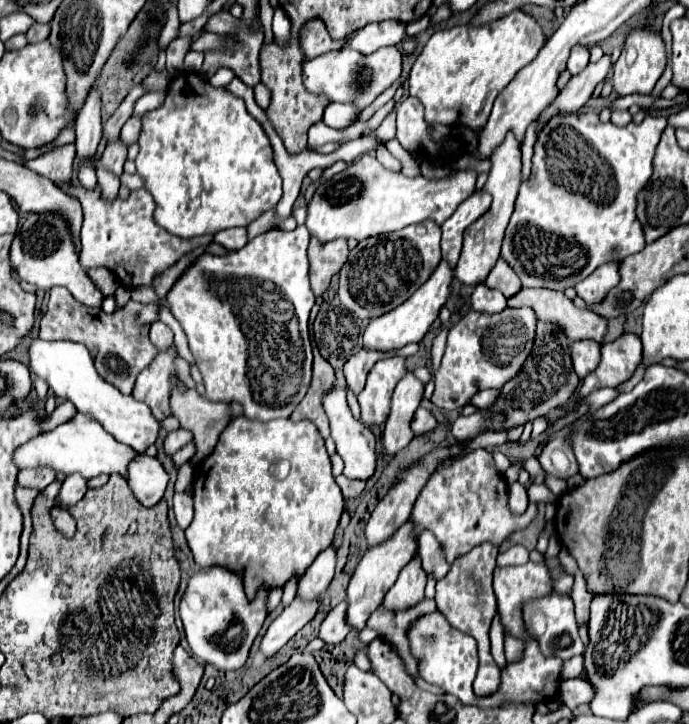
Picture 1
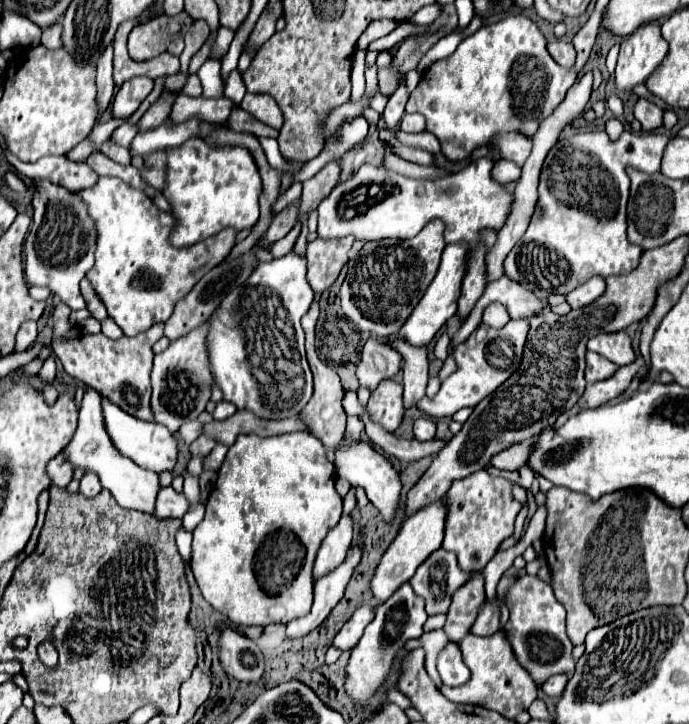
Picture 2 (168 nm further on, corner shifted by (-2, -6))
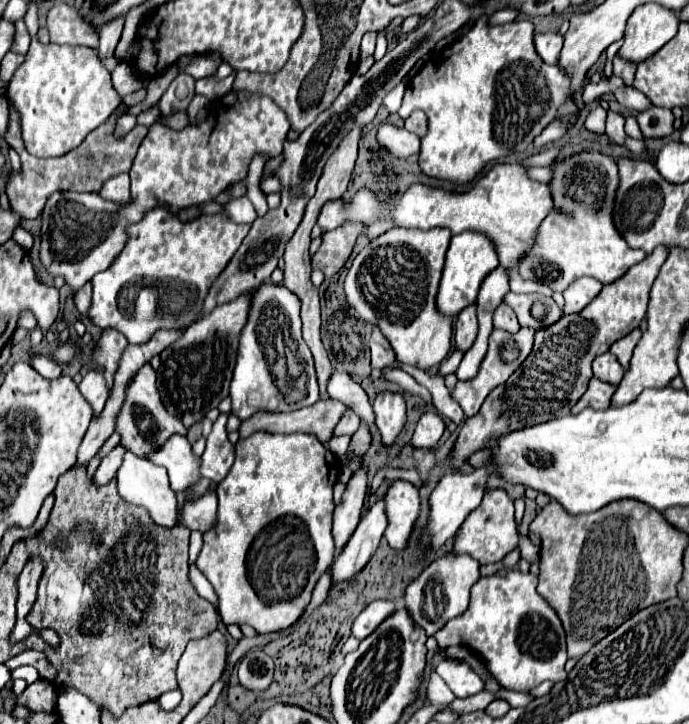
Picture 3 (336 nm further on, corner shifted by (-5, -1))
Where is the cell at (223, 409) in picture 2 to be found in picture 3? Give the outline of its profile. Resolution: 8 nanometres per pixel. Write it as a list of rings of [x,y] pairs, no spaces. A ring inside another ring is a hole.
[[[220,414],[214,422],[214,428],[206,440],[206,450],[202,454],[200,474],[208,480],[222,482],[222,478],[228,474],[232,462],[234,462],[234,446],[228,440],[226,434],[226,420],[228,414]]]

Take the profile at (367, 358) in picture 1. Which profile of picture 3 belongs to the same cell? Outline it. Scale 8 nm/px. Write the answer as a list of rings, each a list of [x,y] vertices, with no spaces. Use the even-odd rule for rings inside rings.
[[[374,328],[374,332],[372,332],[370,350],[372,350],[372,368],[384,370],[384,368],[390,368],[396,362],[394,350],[386,342],[386,338],[382,338],[382,334],[380,334],[378,328]]]

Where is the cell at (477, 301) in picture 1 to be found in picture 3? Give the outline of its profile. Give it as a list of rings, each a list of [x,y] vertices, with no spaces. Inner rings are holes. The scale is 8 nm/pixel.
[[[504,302],[494,310],[494,328],[502,328],[506,332],[514,332],[520,328],[514,310],[510,306],[506,306]]]

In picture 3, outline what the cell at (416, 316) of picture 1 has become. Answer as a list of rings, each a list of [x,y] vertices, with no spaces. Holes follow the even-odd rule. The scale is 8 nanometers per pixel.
[[[462,232],[462,234],[452,236],[452,242],[450,242],[450,248],[448,248],[448,254],[446,254],[446,264],[444,264],[440,288],[438,288],[438,294],[436,294],[438,312],[454,318],[458,314],[458,310],[476,302],[476,294],[478,294],[482,278],[490,270],[494,270],[496,266],[498,266],[498,254],[494,250],[494,244],[484,234]]]

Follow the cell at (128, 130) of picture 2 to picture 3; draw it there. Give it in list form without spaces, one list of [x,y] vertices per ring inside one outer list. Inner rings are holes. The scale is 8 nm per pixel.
[[[152,106],[150,110],[144,110],[144,112],[140,112],[140,114],[136,116],[136,124],[140,124],[140,126],[152,126],[154,120],[158,118],[158,114],[160,114],[158,106]]]

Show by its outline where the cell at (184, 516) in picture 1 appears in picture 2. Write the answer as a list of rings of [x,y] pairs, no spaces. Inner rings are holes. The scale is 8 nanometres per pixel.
[[[181,527],[179,533],[177,533],[177,549],[179,549],[181,559],[183,559],[185,563],[189,563],[189,559],[191,559],[191,533],[185,531],[183,527]]]

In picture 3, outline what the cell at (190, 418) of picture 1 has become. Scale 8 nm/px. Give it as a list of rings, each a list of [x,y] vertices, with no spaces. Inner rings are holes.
[[[318,400],[312,406],[294,412],[256,412],[240,424],[240,438],[246,438],[258,430],[268,434],[294,434],[308,432],[320,442],[328,442],[332,430],[342,416],[346,404],[338,400]]]

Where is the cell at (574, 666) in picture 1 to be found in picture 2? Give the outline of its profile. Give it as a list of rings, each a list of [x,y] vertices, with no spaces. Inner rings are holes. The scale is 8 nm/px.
[[[555,675],[555,677],[549,677],[549,679],[541,685],[541,689],[543,689],[543,693],[549,695],[549,697],[559,697],[559,693],[565,689],[565,685],[567,685],[567,675]]]

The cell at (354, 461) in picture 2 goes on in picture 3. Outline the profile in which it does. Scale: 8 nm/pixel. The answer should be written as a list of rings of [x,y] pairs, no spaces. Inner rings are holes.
[[[392,480],[386,488],[384,504],[388,516],[388,528],[384,536],[394,550],[400,550],[406,546],[412,526],[418,518],[420,510],[418,490],[414,488],[414,484],[406,480]]]

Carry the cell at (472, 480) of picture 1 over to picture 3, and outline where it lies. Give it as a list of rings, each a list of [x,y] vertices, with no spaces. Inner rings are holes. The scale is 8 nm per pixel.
[[[502,488],[486,490],[482,504],[466,516],[466,520],[462,522],[460,530],[454,536],[454,550],[470,554],[480,564],[492,564],[502,560],[516,544],[518,544],[518,530],[514,518],[514,500]]]

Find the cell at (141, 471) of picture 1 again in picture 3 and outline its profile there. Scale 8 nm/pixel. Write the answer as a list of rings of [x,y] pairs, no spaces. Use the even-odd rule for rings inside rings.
[[[208,490],[190,502],[186,500],[184,506],[178,508],[178,522],[188,526],[190,530],[206,532],[216,520],[216,508],[218,508],[216,492]]]

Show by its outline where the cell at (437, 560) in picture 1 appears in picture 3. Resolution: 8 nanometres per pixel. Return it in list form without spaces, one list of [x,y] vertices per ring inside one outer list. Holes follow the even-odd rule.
[[[444,552],[440,558],[436,558],[432,564],[428,564],[422,574],[406,588],[406,608],[412,616],[412,620],[426,630],[428,636],[434,634],[434,630],[440,630],[450,618],[462,614],[470,602],[470,588],[472,584],[482,578],[480,564],[468,556],[468,554],[456,554],[456,552]]]

